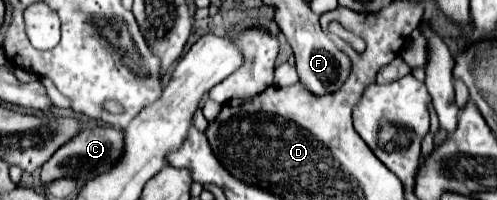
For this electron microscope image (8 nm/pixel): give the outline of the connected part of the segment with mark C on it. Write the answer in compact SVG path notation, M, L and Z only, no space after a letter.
M94 127L94 129L84 129L82 133L78 133L74 137L74 141L68 141L66 145L62 145L44 165L40 171L42 183L46 181L54 181L60 177L74 177L82 183L86 183L90 177L100 175L102 171L106 171L110 165L116 163L116 159L122 155L122 147L124 147L124 139L122 139L122 131L114 129L114 127Z

